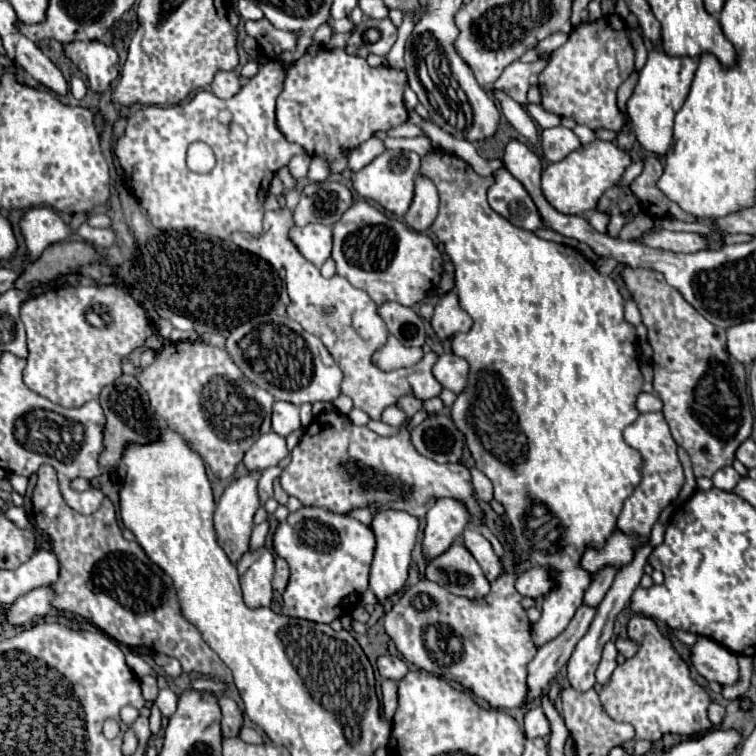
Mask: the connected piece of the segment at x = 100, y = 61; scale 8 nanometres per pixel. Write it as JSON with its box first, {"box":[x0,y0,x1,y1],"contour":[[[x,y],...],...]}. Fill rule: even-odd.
{"box":[64,42,120,92],"contour":[[[68,42],[64,44],[64,54],[78,68],[82,78],[86,78],[88,88],[92,92],[106,92],[110,84],[120,76],[118,64],[120,58],[116,50],[104,42]]]}

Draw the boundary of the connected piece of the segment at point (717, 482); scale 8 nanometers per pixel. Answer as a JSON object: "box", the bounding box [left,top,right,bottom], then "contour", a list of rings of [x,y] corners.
{"box":[712,466,740,492],"contour":[[[732,466],[722,468],[720,472],[716,472],[716,474],[712,476],[714,486],[716,486],[716,488],[720,488],[720,490],[726,490],[726,492],[730,492],[730,490],[736,486],[736,482],[738,482],[738,480],[740,480],[740,474],[738,474]]]}

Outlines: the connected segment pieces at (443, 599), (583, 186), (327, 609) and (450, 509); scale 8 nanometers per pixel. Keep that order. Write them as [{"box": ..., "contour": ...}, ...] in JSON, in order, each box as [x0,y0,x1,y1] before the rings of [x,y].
[{"box":[384,574,536,710],"contour":[[[502,574],[482,600],[468,600],[446,592],[432,580],[410,586],[384,614],[384,628],[398,652],[414,666],[456,680],[462,688],[486,700],[494,710],[518,708],[526,696],[526,664],[536,654],[530,622],[514,588],[516,574]]]},{"box":[542,140,632,214],"contour":[[[594,140],[560,162],[550,164],[542,172],[542,192],[546,200],[562,214],[586,214],[588,210],[596,208],[598,198],[604,194],[606,188],[612,188],[624,170],[632,164],[630,156],[622,152],[614,142]]]},{"box":[272,506,376,624],"contour":[[[302,506],[302,532],[298,516],[296,528],[282,520],[274,532],[272,546],[290,566],[290,580],[282,594],[282,614],[330,624],[334,618],[342,618],[358,606],[362,592],[368,588],[368,570],[376,546],[370,526],[346,514],[338,514],[338,522],[332,526],[332,518],[326,510]]]},{"box":[422,498,468,562],"contour":[[[440,498],[426,514],[426,530],[422,540],[422,552],[426,562],[444,554],[462,530],[468,526],[468,512],[462,502]]]}]

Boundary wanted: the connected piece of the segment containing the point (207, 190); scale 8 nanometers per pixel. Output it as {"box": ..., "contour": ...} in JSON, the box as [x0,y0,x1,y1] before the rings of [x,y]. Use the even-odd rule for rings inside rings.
{"box":[114,62,306,238],"contour":[[[264,62],[258,74],[250,78],[242,86],[242,90],[228,100],[220,100],[212,92],[198,90],[190,98],[190,102],[180,102],[174,106],[142,106],[140,110],[128,116],[126,130],[114,146],[114,154],[120,164],[130,164],[132,192],[138,204],[148,212],[154,228],[163,231],[194,230],[216,238],[230,238],[234,232],[246,232],[252,236],[262,232],[264,200],[274,172],[286,166],[294,154],[306,154],[302,146],[288,142],[276,126],[274,112],[276,98],[282,90],[282,82],[282,64]],[[224,110],[230,114],[228,124],[220,120],[220,114]],[[196,140],[212,146],[216,154],[216,166],[208,174],[194,174],[186,168],[186,148]]]}

